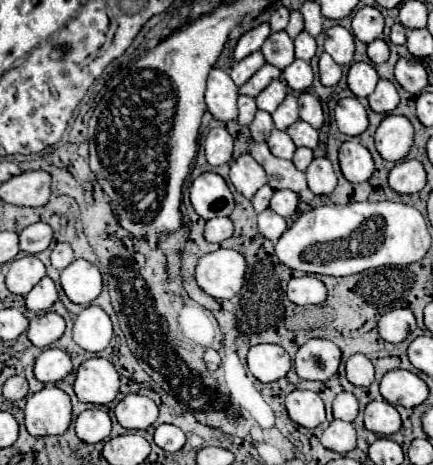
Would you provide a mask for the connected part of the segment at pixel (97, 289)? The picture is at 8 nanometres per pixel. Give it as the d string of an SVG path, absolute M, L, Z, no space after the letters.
M75 259L67 269L61 271L61 287L73 303L89 305L101 293L101 273L97 265L85 259Z

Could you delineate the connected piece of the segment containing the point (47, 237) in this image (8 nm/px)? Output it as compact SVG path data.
M33 223L21 231L19 239L21 239L21 243L19 243L21 251L35 255L49 247L49 243L53 239L53 229L47 223Z

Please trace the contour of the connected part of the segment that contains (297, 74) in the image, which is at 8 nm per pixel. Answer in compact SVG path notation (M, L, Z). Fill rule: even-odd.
M295 59L289 67L285 67L281 71L281 77L285 79L285 83L295 89L295 91L307 91L313 83L313 71L311 71L311 65L307 61L301 61L301 59Z

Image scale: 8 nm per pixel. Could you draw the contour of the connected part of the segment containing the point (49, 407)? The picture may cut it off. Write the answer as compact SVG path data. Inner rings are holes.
M45 385L41 391L27 397L25 427L35 437L61 435L71 423L71 399L55 387Z

